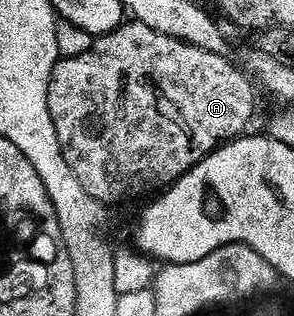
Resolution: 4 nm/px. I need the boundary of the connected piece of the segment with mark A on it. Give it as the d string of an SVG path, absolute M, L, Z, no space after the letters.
M134 19L129 23L123 23L115 33L97 38L91 49L85 51L84 55L59 60L58 66L52 71L52 79L48 87L48 111L52 115L52 123L56 127L60 147L64 151L64 159L68 167L72 167L72 175L80 179L80 187L84 187L84 191L88 191L92 199L114 207L117 201L130 201L133 197L144 196L145 193L161 194L171 185L176 184L189 169L195 169L209 153L243 136L249 130L246 128L254 117L254 89L256 90L255 82L247 77L229 56L212 54L201 50L200 47L181 42L180 39L157 34L151 27L146 27L144 23Z

